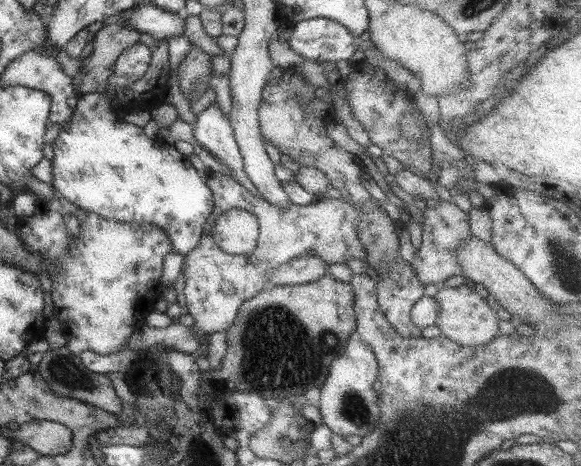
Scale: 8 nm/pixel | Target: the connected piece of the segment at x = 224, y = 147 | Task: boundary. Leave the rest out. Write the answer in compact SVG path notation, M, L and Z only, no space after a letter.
M214 101L196 115L193 125L193 139L213 156L216 156L228 169L230 177L245 187L250 194L261 198L260 193L243 170L243 159L236 145L232 126L227 116L220 112Z

